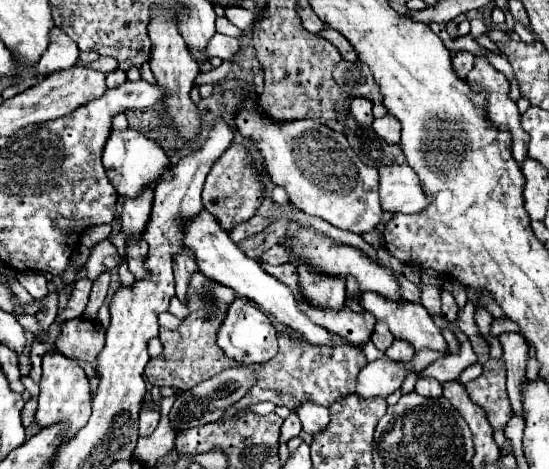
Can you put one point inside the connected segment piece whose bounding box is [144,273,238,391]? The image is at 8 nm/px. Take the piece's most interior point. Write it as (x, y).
(190, 355)

